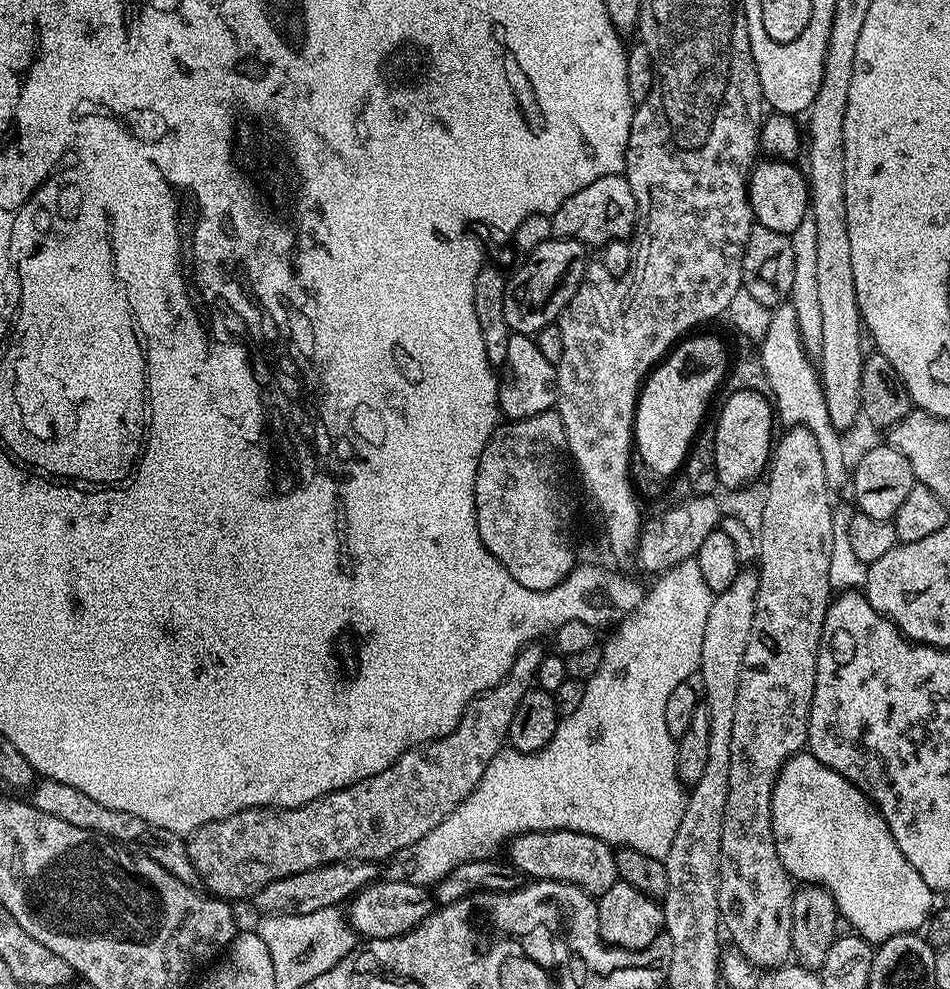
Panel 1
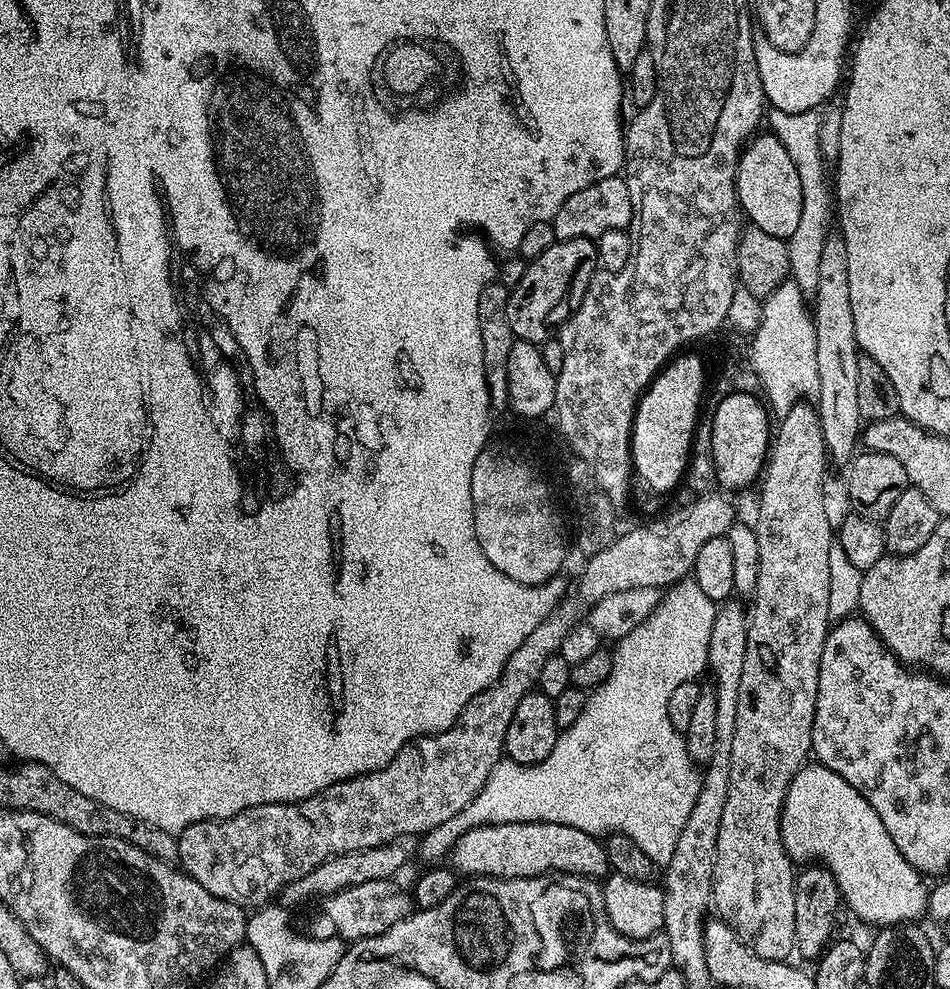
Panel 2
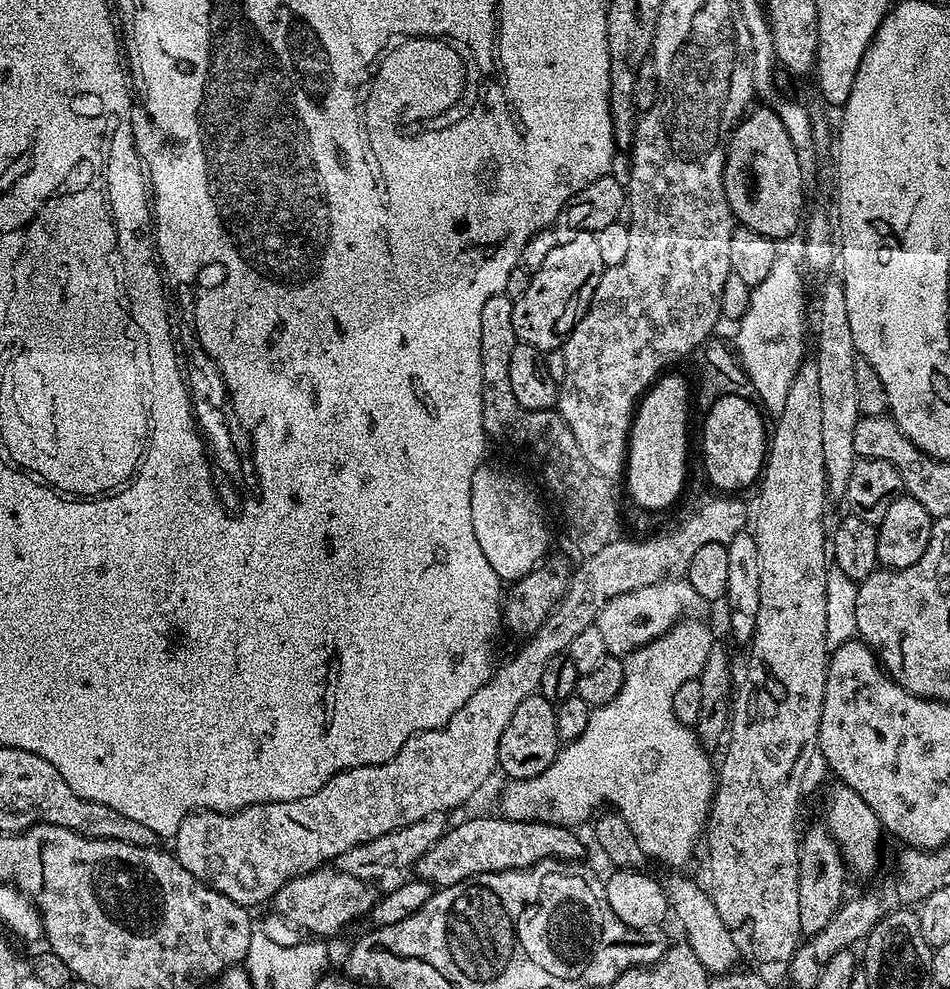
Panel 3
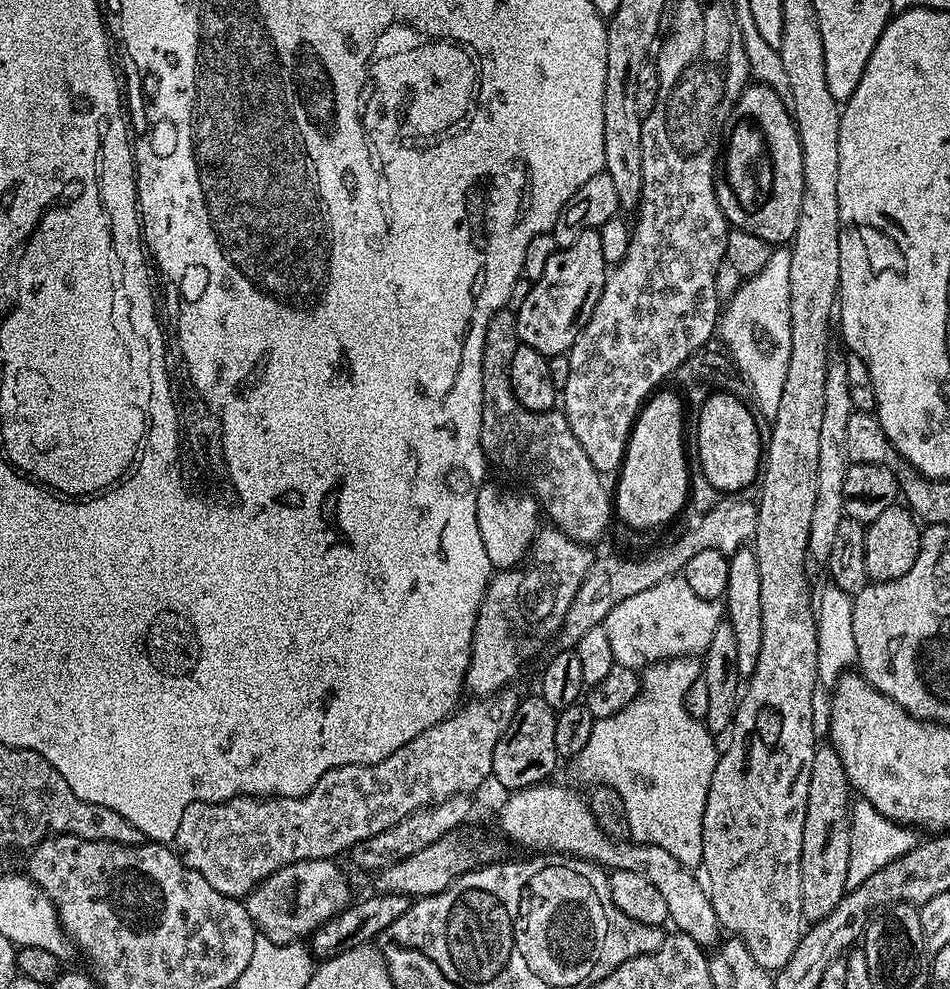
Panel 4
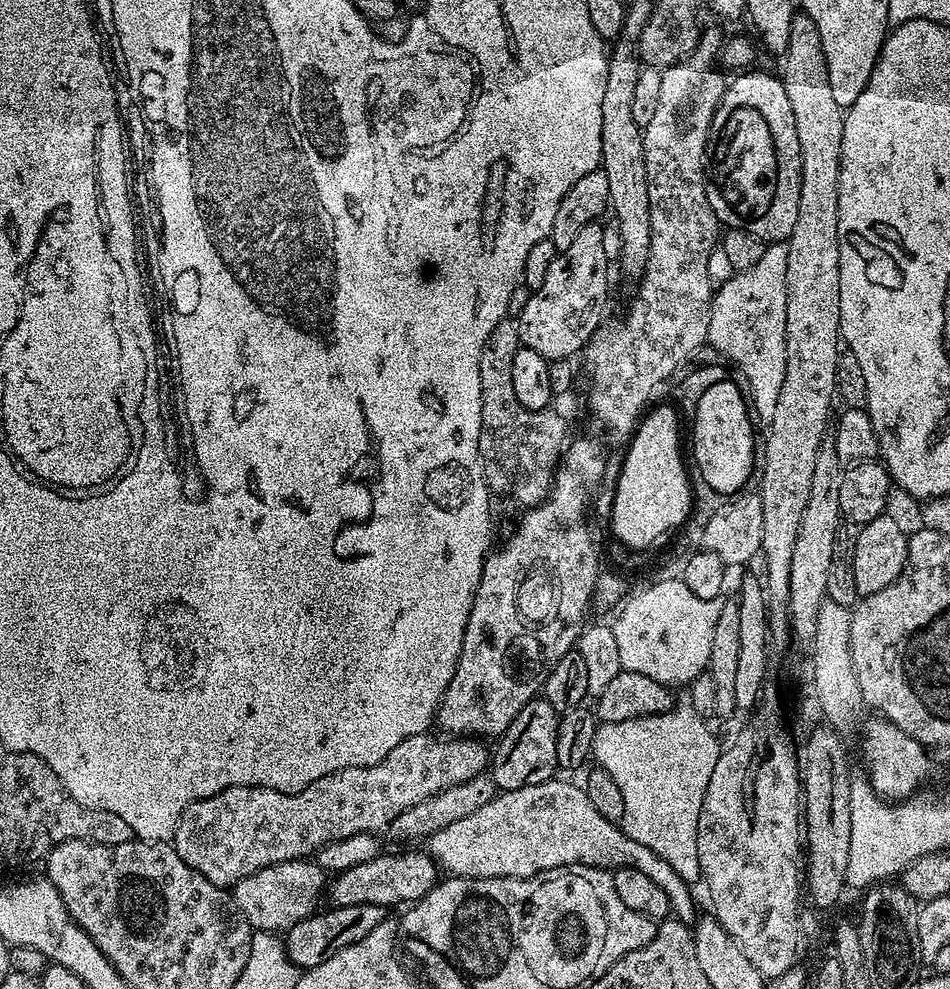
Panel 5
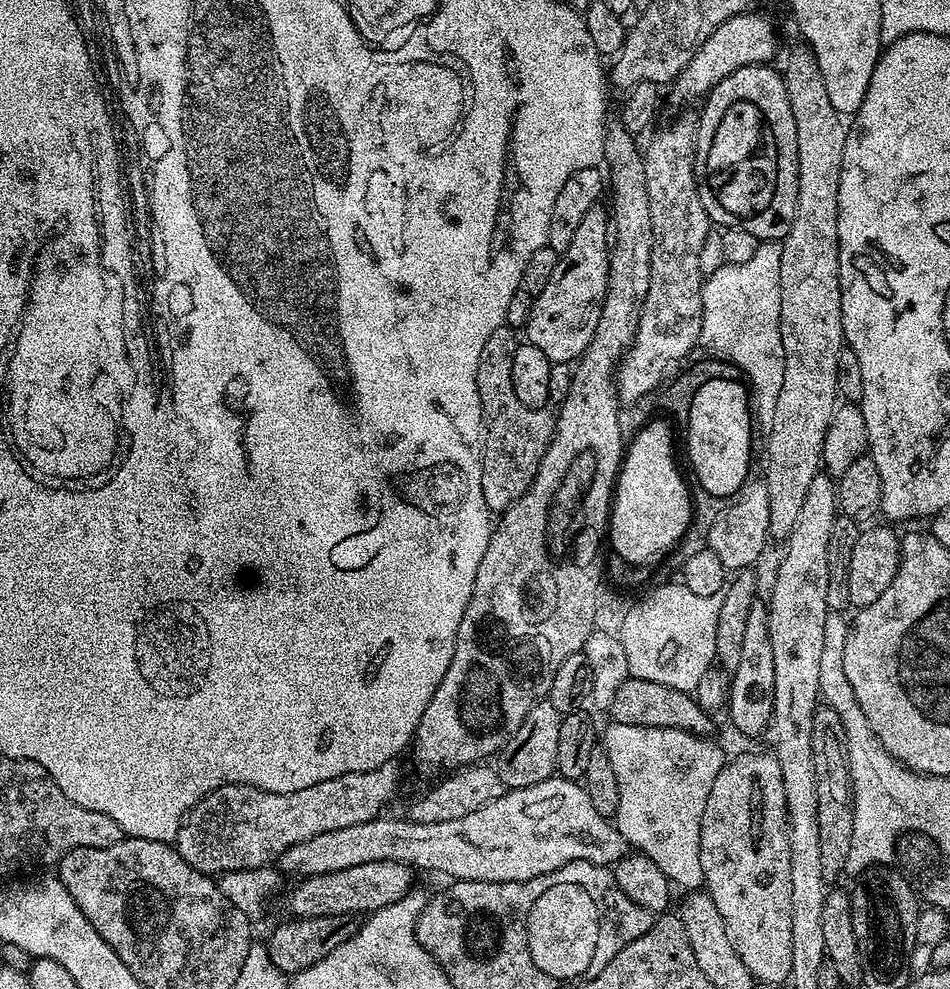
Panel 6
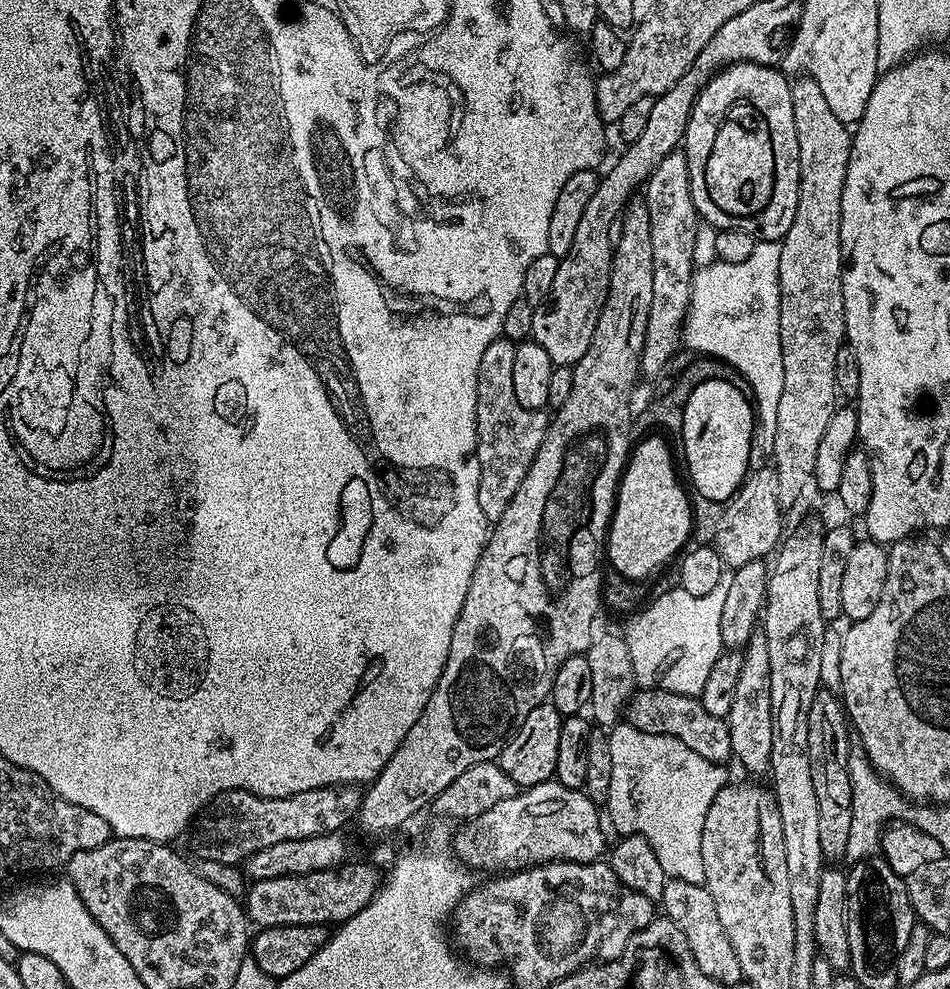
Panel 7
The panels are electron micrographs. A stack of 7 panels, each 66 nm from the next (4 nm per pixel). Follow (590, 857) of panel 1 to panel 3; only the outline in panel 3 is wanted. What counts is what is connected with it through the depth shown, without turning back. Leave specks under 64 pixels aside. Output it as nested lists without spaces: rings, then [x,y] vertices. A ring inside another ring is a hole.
[[[496,814],[496,816],[472,816],[469,820],[464,820],[461,824],[456,824],[445,831],[442,838],[438,838],[438,842],[434,842],[434,846],[430,846],[430,850],[426,850],[426,854],[422,854],[422,858],[414,866],[414,872],[417,877],[421,880],[427,880],[429,884],[435,886],[437,889],[449,888],[454,886],[458,882],[462,882],[467,876],[477,876],[478,874],[486,874],[487,872],[505,872],[506,870],[518,870],[519,868],[529,868],[534,866],[538,862],[543,860],[574,860],[579,861],[580,856],[584,852],[584,844],[575,836],[573,829],[571,827],[565,826],[563,824],[554,824],[551,822],[545,822],[542,820],[506,820],[503,815]]]

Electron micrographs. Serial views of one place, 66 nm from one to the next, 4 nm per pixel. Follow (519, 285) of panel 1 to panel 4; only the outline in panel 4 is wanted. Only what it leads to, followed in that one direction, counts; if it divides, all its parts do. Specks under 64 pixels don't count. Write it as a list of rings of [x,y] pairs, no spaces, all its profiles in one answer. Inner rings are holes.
[[[588,228],[575,233],[565,248],[561,248],[546,262],[542,278],[531,281],[520,308],[515,309],[518,338],[521,344],[538,350],[543,356],[563,356],[590,322],[598,298],[602,298],[604,282],[610,266],[602,258],[602,238],[599,231]]]

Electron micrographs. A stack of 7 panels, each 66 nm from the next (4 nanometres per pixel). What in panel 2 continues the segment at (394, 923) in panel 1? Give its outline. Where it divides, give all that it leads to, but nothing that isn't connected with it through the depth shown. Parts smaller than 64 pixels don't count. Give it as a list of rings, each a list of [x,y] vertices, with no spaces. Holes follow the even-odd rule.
[[[395,879],[362,882],[362,886],[350,886],[338,894],[324,897],[318,904],[320,913],[312,920],[311,935],[320,940],[335,936],[345,942],[351,942],[390,930],[394,922],[402,922],[414,911],[411,895],[405,889],[403,892],[396,883]]]

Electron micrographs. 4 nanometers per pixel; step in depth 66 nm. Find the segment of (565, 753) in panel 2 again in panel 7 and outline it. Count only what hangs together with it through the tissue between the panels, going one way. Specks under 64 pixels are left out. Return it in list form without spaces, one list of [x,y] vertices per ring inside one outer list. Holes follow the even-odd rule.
[[[626,722],[613,727],[607,735],[613,758],[610,804],[616,807],[617,833],[646,838],[669,880],[704,884],[706,870],[702,866],[702,826],[706,822],[710,802],[714,802],[714,798],[729,783],[727,767],[702,758],[702,754],[694,754],[694,750],[690,750],[686,742],[678,742],[678,738],[646,734],[631,728]]]

